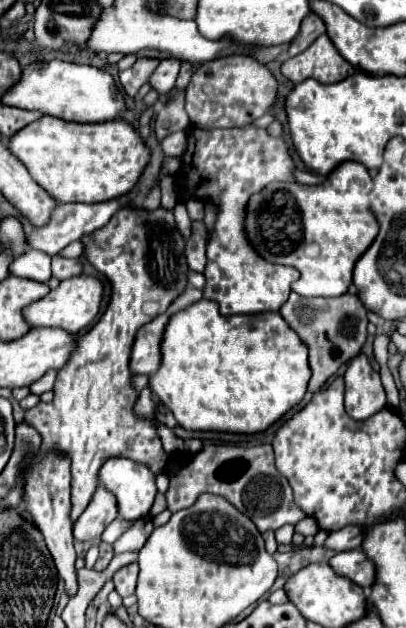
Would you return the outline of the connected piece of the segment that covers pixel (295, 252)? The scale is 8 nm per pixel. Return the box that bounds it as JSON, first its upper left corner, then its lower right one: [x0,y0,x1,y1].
[245,162,379,296]

